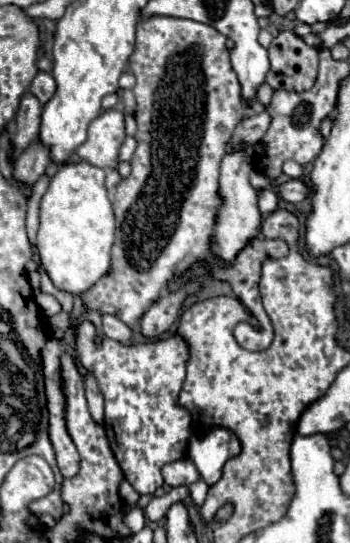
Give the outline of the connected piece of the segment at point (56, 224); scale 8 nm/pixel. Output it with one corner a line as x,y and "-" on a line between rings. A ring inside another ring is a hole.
89,163
61,165
41,199
37,251
53,285
83,297
109,269
115,219
105,189
105,171

